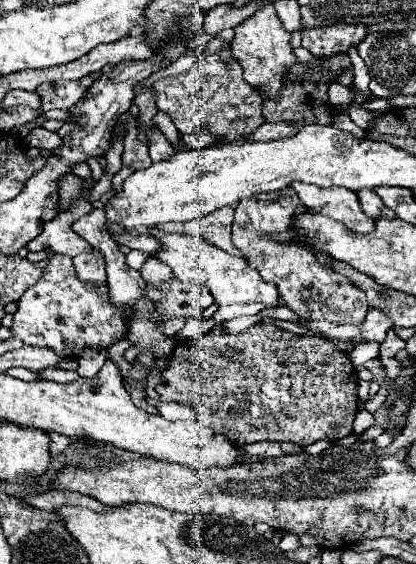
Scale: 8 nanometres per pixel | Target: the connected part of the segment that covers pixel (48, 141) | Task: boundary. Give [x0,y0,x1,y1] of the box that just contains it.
[22,126,62,150]

